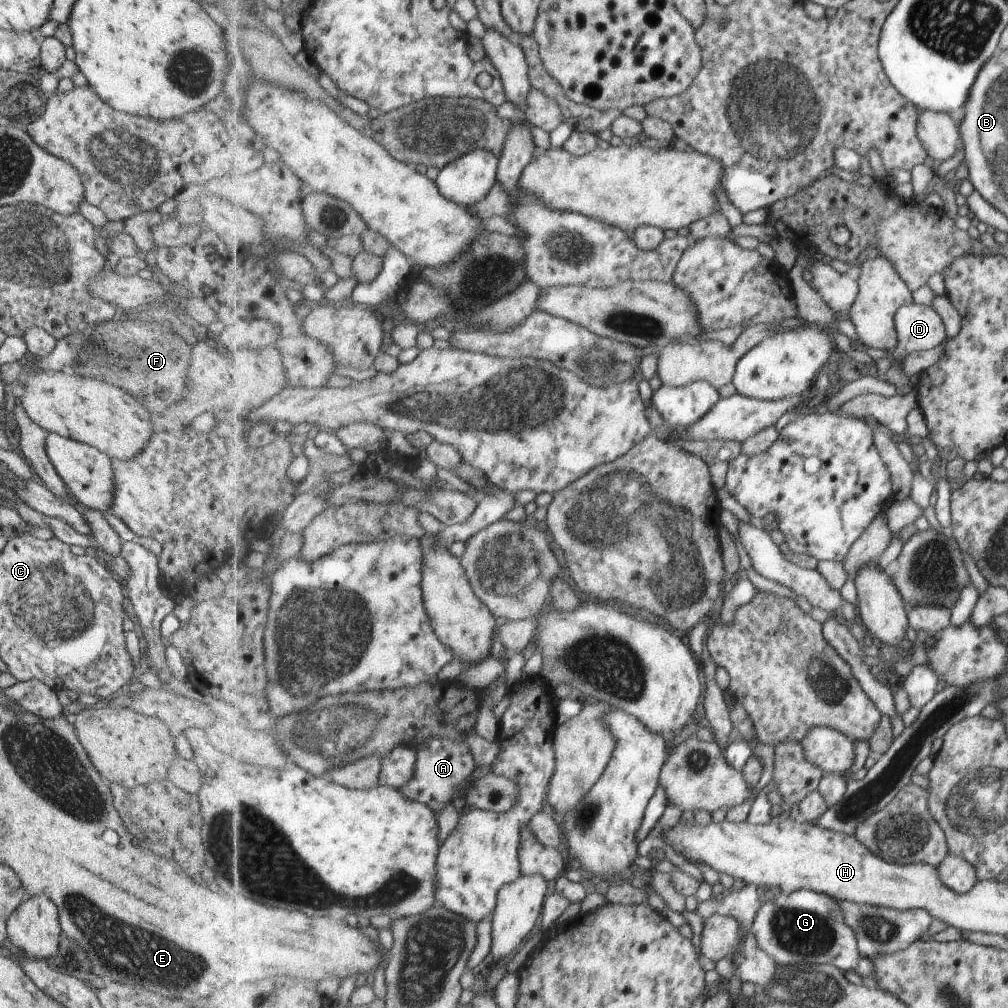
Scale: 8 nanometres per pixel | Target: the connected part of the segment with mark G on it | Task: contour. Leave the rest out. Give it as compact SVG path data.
M776 889L773 891L775 898L763 902L751 930L759 942L759 948L763 948L775 960L778 967L806 963L813 966L834 965L843 972L857 972L859 960L862 958L858 946L858 936L851 930L851 926L847 926L847 922L843 918L843 910L839 910L841 906L839 906L839 902L835 902L835 897L831 897L829 894L819 894L810 889L802 889L792 894L781 891L779 896L777 896Z

